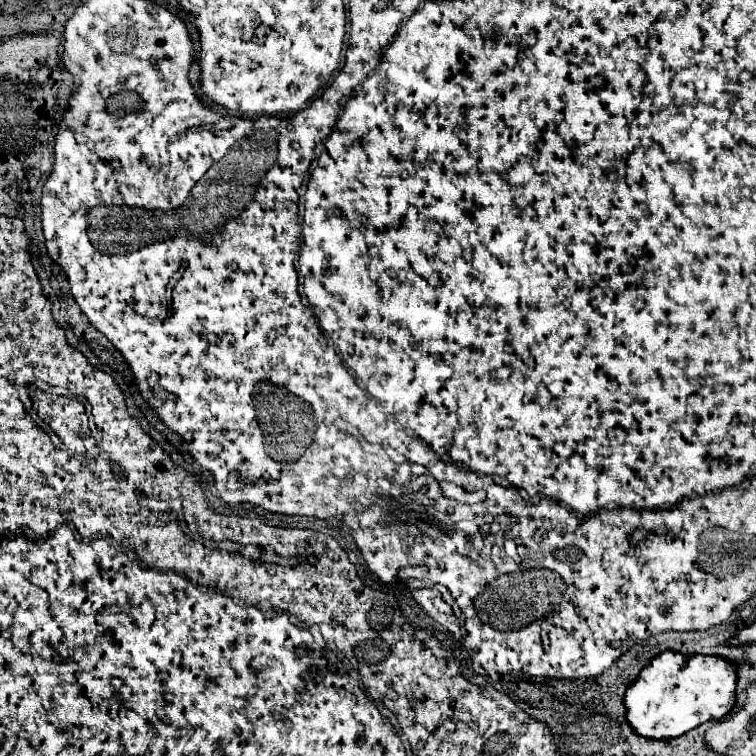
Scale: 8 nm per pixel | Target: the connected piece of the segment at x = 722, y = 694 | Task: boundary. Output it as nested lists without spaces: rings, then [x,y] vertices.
[[[668,649],[656,655],[626,689],[624,705],[628,709],[628,723],[642,737],[670,739],[702,723],[718,721],[736,705],[736,677],[738,665],[724,657],[684,655]]]

